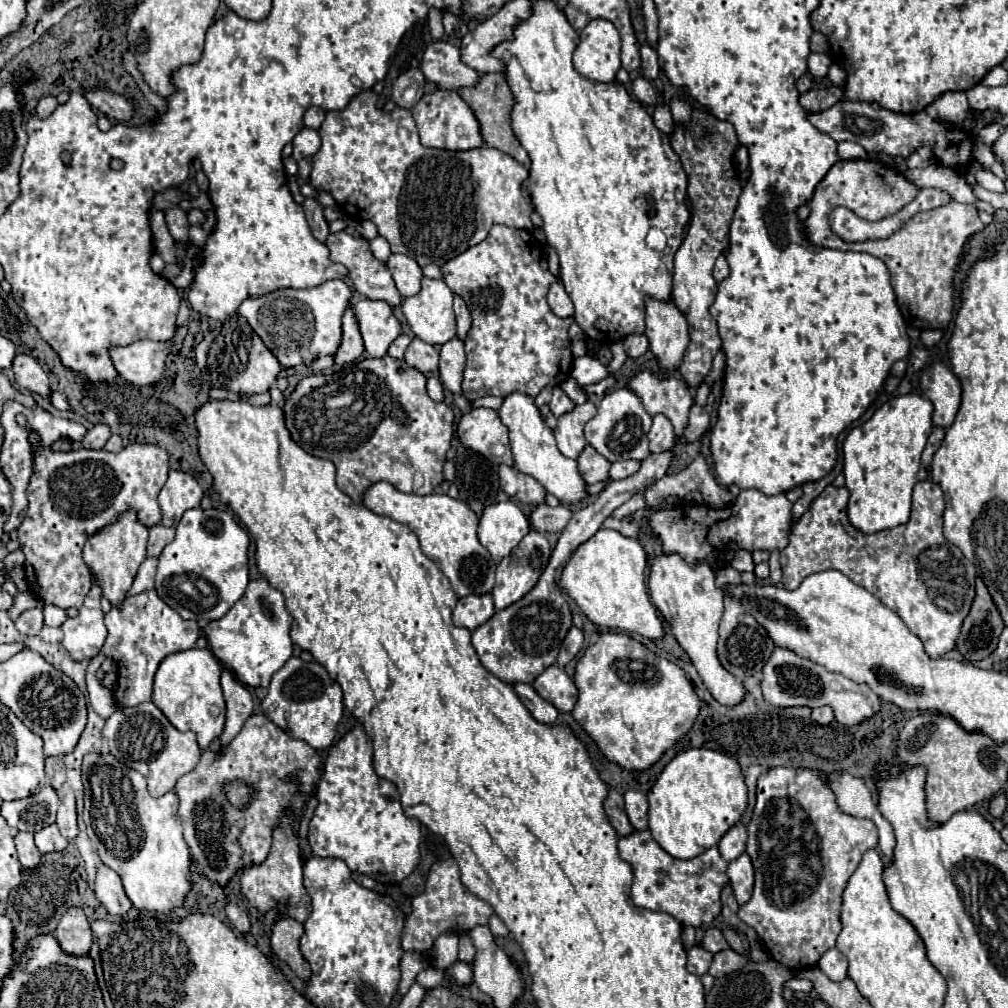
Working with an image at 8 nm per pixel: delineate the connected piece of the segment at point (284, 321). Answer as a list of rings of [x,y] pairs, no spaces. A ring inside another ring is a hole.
[[[333,279],[329,283],[323,283],[321,287],[311,289],[279,289],[273,293],[267,293],[257,299],[247,299],[241,303],[239,313],[249,321],[253,331],[263,339],[263,343],[277,355],[279,363],[283,367],[297,367],[305,365],[317,355],[333,355],[341,343],[341,315],[347,309],[351,299],[349,287],[341,279]]]

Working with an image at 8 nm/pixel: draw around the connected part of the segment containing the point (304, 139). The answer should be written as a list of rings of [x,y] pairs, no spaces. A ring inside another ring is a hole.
[[[301,129],[293,139],[293,159],[301,161],[303,157],[315,155],[321,147],[319,133],[315,129]]]

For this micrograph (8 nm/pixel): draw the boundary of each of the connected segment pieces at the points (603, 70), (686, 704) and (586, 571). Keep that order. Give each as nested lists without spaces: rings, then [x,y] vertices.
[[[593,19],[579,33],[579,37],[581,37],[581,41],[579,41],[579,47],[575,49],[575,55],[573,55],[575,69],[581,75],[585,75],[587,79],[593,79],[599,83],[615,81],[615,75],[621,69],[621,37],[619,37],[615,25],[607,19]]]
[[[625,633],[599,635],[597,643],[587,647],[583,657],[577,661],[573,681],[579,689],[579,699],[573,709],[575,721],[587,731],[599,751],[623,769],[643,771],[657,763],[659,757],[693,727],[693,721],[701,707],[693,685],[675,663],[655,655]]]
[[[599,529],[587,543],[577,547],[561,573],[561,587],[575,599],[589,621],[601,627],[639,633],[651,641],[663,637],[663,623],[651,603],[645,585],[647,553],[637,539],[623,537],[613,529]]]

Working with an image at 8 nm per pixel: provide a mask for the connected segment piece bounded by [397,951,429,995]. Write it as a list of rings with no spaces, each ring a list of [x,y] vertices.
[[[411,951],[403,953],[403,959],[401,959],[401,981],[399,981],[397,993],[405,995],[409,991],[409,987],[415,983],[417,973],[427,969],[427,965],[429,963],[419,953],[411,953]]]

